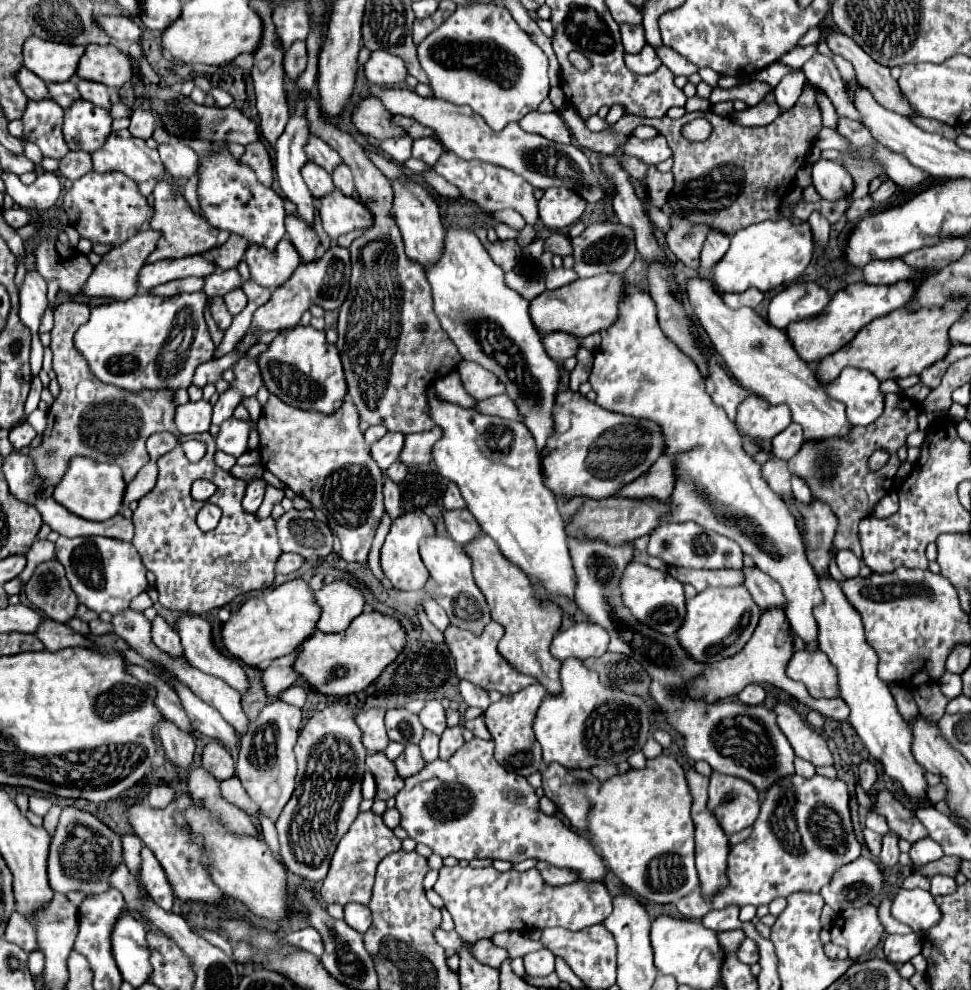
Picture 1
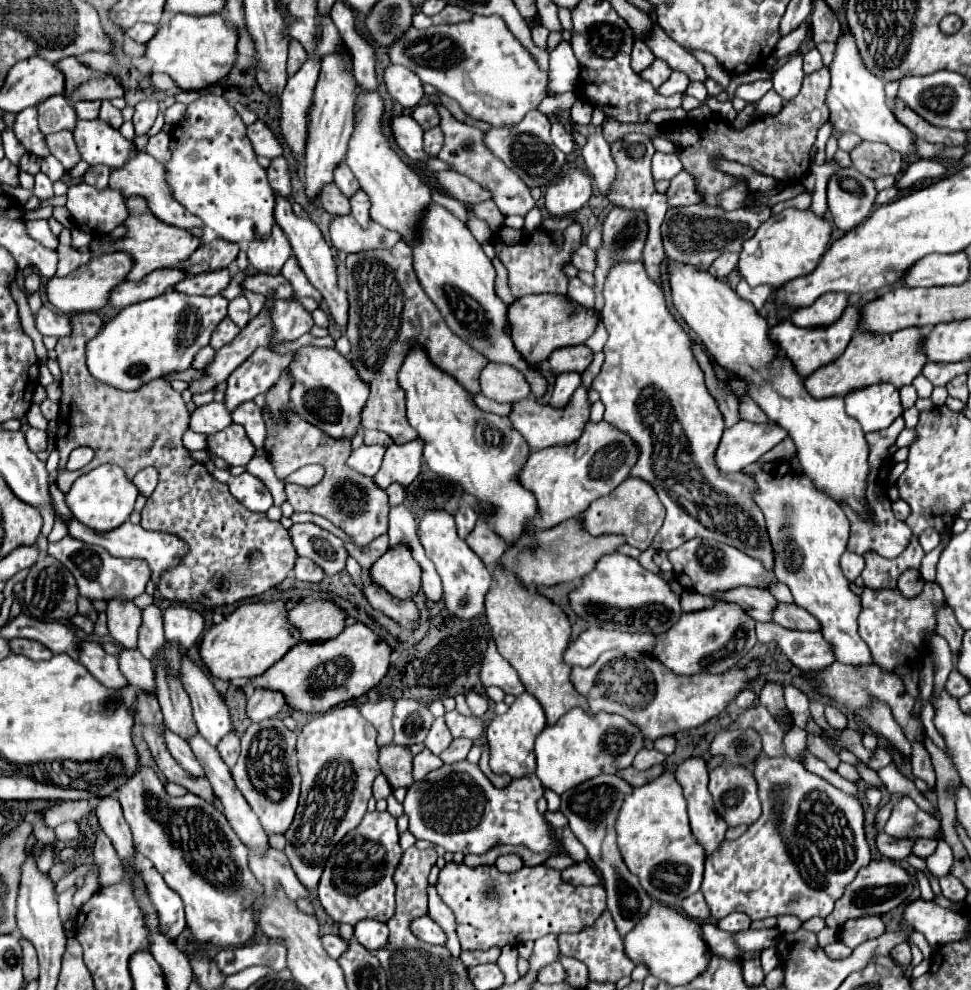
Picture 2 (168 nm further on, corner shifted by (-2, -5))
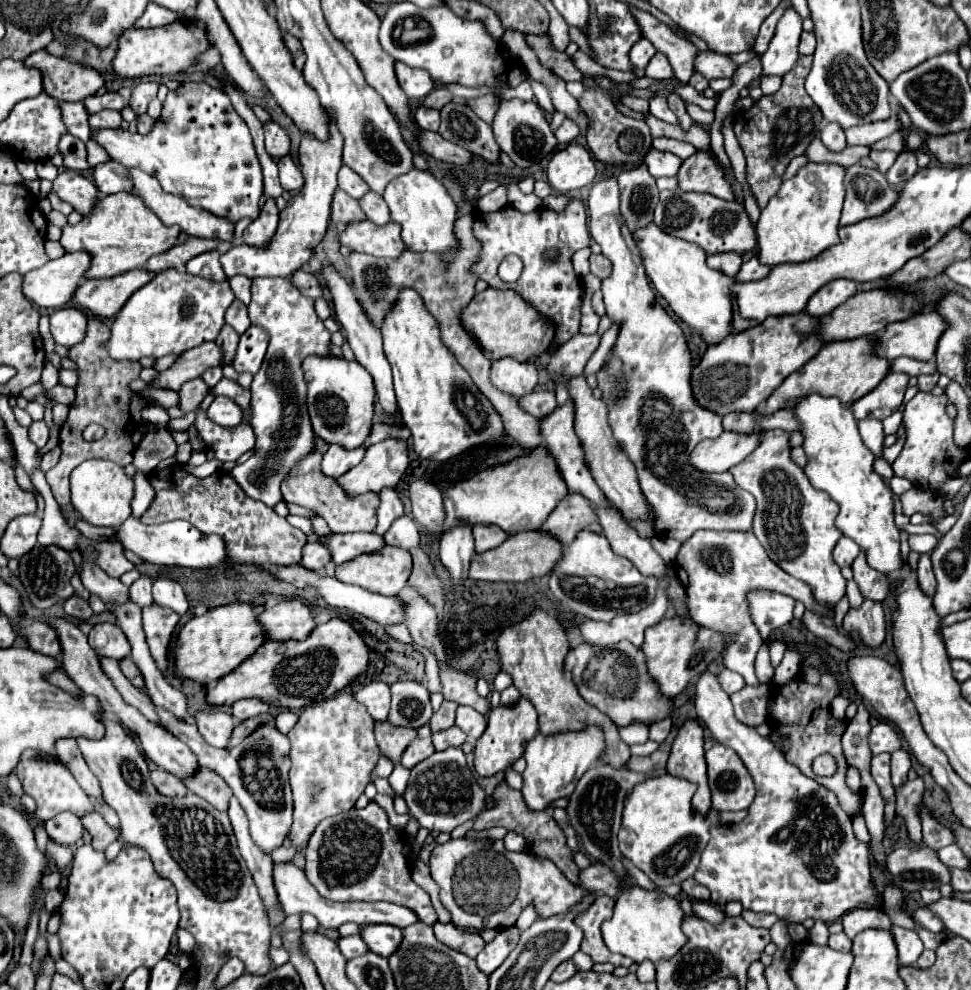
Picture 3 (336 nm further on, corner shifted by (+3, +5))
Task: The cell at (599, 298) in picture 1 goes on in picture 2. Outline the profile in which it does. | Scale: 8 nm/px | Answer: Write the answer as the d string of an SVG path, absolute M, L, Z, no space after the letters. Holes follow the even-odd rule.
M526 295L516 299L512 305L508 305L508 325L510 325L510 337L516 347L516 351L524 357L528 365L538 365L540 361L546 361L552 351L560 347L572 347L578 343L584 343L598 325L598 315L584 309L576 301L560 295Z

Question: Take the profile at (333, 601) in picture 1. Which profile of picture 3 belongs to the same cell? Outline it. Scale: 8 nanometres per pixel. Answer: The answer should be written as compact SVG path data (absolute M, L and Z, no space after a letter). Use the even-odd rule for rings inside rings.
M297 597L283 599L281 603L263 611L259 621L267 631L267 639L273 641L303 641L317 627L313 609Z

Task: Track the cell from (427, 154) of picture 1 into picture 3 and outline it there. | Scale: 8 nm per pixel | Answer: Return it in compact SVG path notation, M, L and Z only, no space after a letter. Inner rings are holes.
M419 107L419 109L415 111L415 121L417 121L417 125L419 125L421 129L437 131L437 129L439 129L439 111Z

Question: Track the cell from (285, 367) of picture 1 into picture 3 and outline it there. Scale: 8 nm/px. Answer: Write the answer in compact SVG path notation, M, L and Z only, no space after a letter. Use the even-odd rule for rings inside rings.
M327 355L327 357L305 357L303 373L305 373L305 381L307 381L307 409L309 409L309 417L311 417L315 435L325 439L327 443L339 443L347 449L355 449L355 447L363 445L369 435L369 429L373 425L373 415L375 415L375 409L373 409L375 385L373 385L373 377L367 373L367 369L363 369L363 365L357 361L347 361L345 357Z

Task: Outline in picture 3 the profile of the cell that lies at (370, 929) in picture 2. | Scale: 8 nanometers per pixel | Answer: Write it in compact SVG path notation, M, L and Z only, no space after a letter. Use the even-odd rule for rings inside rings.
M365 925L361 927L361 937L373 953L389 957L401 943L401 929L393 925Z

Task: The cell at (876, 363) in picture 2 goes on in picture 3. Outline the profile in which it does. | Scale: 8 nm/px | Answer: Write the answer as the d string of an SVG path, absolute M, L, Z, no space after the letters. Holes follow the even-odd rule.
M871 337L825 343L823 349L807 365L803 365L803 369L791 373L779 385L779 389L773 391L773 395L765 401L763 407L759 407L759 411L773 413L777 409L783 409L783 405L791 405L791 401L805 397L809 393L833 395L843 405L851 405L855 397L863 397L865 393L869 393L891 371L891 361L883 361L883 357L875 357L875 349L871 349L871 345L875 345Z

